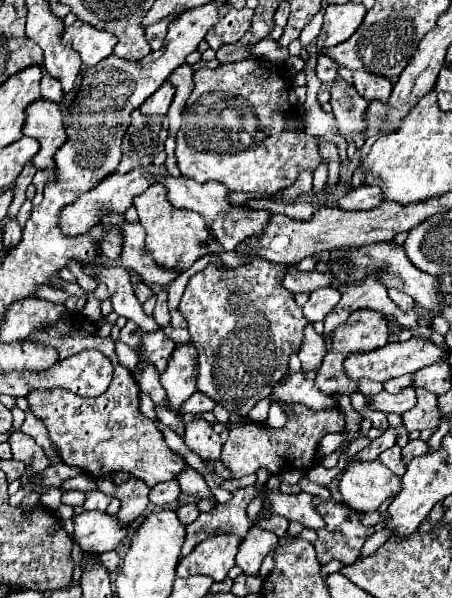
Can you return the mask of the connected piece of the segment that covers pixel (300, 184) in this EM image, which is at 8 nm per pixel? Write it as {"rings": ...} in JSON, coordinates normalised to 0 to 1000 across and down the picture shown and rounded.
{"rings":[[[681,286],[664,289],[650,309],[639,314],[619,318],[617,321],[600,326],[602,331],[615,334],[626,333],[631,338],[642,338],[662,326],[681,323],[692,314],[692,291]]]}

